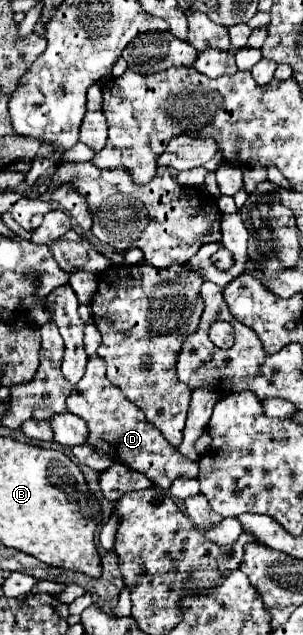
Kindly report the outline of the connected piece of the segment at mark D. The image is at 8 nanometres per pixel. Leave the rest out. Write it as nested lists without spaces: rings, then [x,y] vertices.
[[[92,356],[86,366],[86,374],[76,384],[74,392],[68,396],[66,406],[72,414],[86,420],[90,428],[88,444],[94,448],[104,450],[112,460],[118,460],[126,464],[128,468],[134,468],[140,474],[146,474],[146,478],[162,490],[168,490],[170,484],[178,476],[194,476],[194,462],[180,456],[180,452],[146,420],[144,412],[126,400],[126,396],[106,378],[106,364],[102,358]]]

